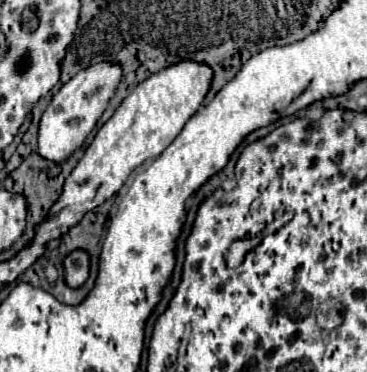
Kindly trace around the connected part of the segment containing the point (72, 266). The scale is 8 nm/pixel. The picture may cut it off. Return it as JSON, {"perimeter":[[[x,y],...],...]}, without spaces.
{"perimeter":[[[75,251],[65,259],[65,281],[69,287],[79,287],[89,275],[89,255],[85,251]]]}

